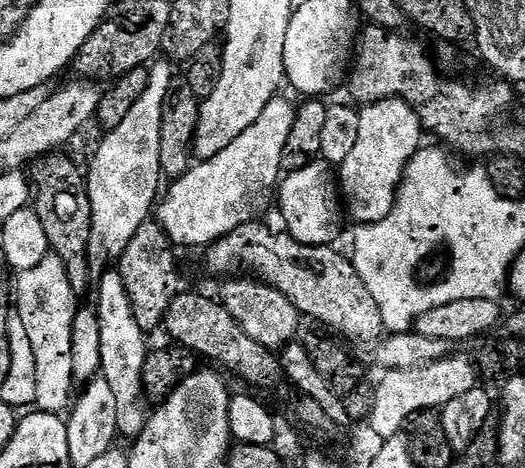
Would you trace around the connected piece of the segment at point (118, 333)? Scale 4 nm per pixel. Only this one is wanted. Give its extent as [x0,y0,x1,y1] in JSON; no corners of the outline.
[93,270,149,436]

